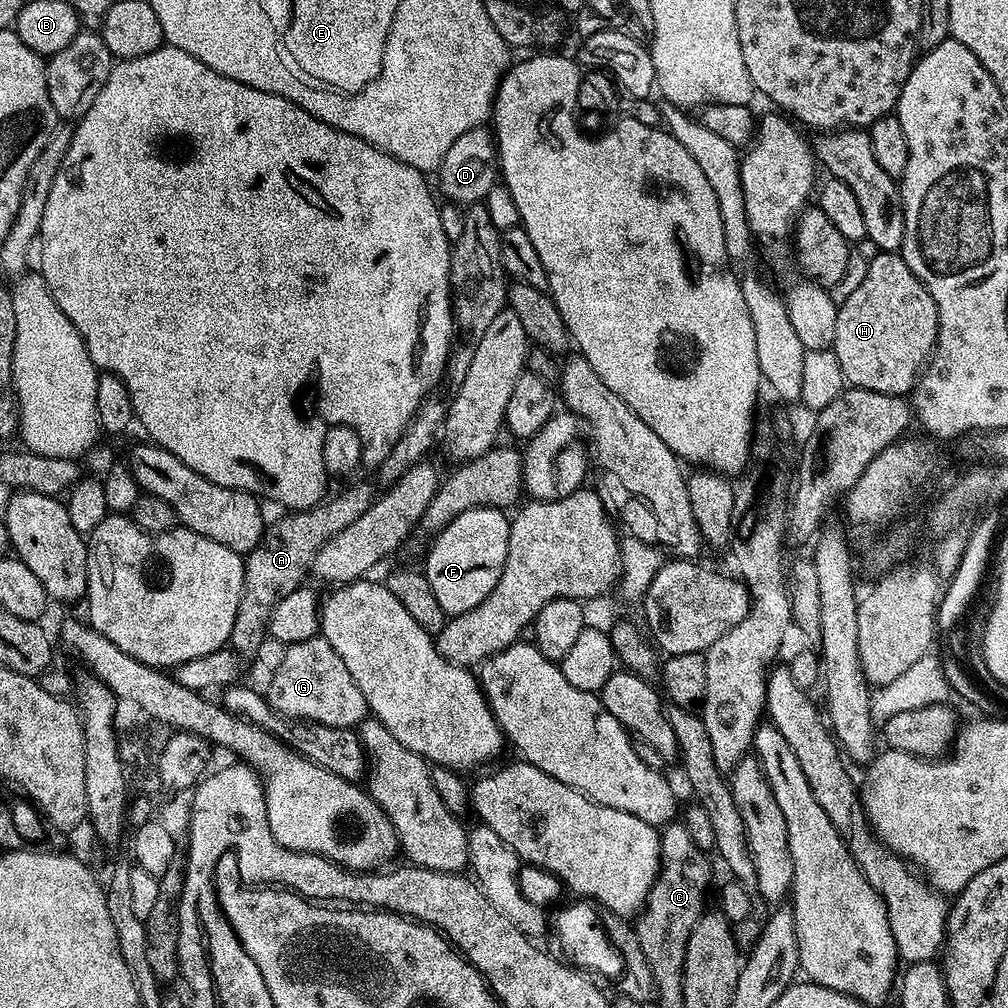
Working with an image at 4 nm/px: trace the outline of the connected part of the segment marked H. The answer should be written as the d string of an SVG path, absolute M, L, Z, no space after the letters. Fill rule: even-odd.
M877 251L852 293L839 301L831 351L851 387L904 396L936 347L938 312L934 298L895 252Z

